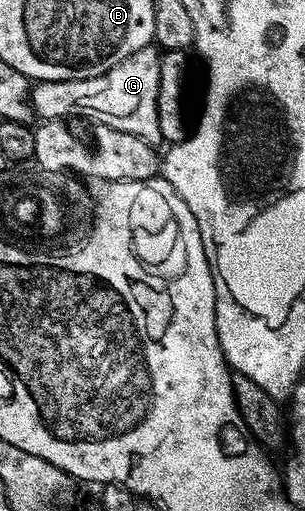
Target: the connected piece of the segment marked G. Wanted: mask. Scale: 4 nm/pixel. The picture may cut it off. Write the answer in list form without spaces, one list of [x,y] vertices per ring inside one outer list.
[[[151,44],[140,48],[140,52],[132,52],[132,56],[120,60],[116,68],[108,68],[108,72],[95,78],[34,82],[30,92],[30,104],[39,119],[98,118],[94,120],[99,126],[140,136],[140,140],[157,147],[162,142],[160,120],[156,116],[156,104],[160,96],[161,59],[159,47]]]

